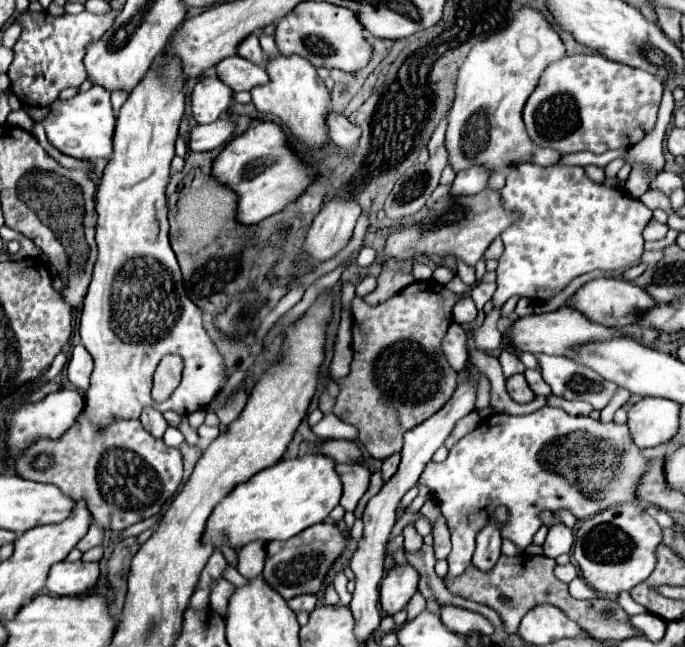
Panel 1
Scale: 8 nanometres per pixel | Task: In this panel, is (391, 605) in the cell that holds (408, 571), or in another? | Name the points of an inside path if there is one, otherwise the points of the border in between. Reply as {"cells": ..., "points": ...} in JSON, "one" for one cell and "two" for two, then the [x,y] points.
{"cells":"one","points":[[400,591]]}

